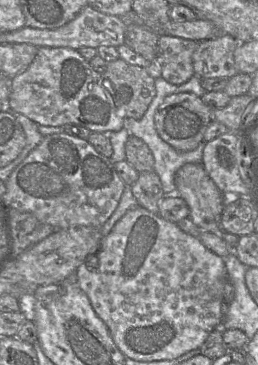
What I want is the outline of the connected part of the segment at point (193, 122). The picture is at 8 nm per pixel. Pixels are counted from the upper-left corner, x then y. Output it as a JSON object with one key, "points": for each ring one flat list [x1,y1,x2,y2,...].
{"points":[[190,92,168,95,154,115,160,138,181,152,198,147,211,121,212,109]]}

